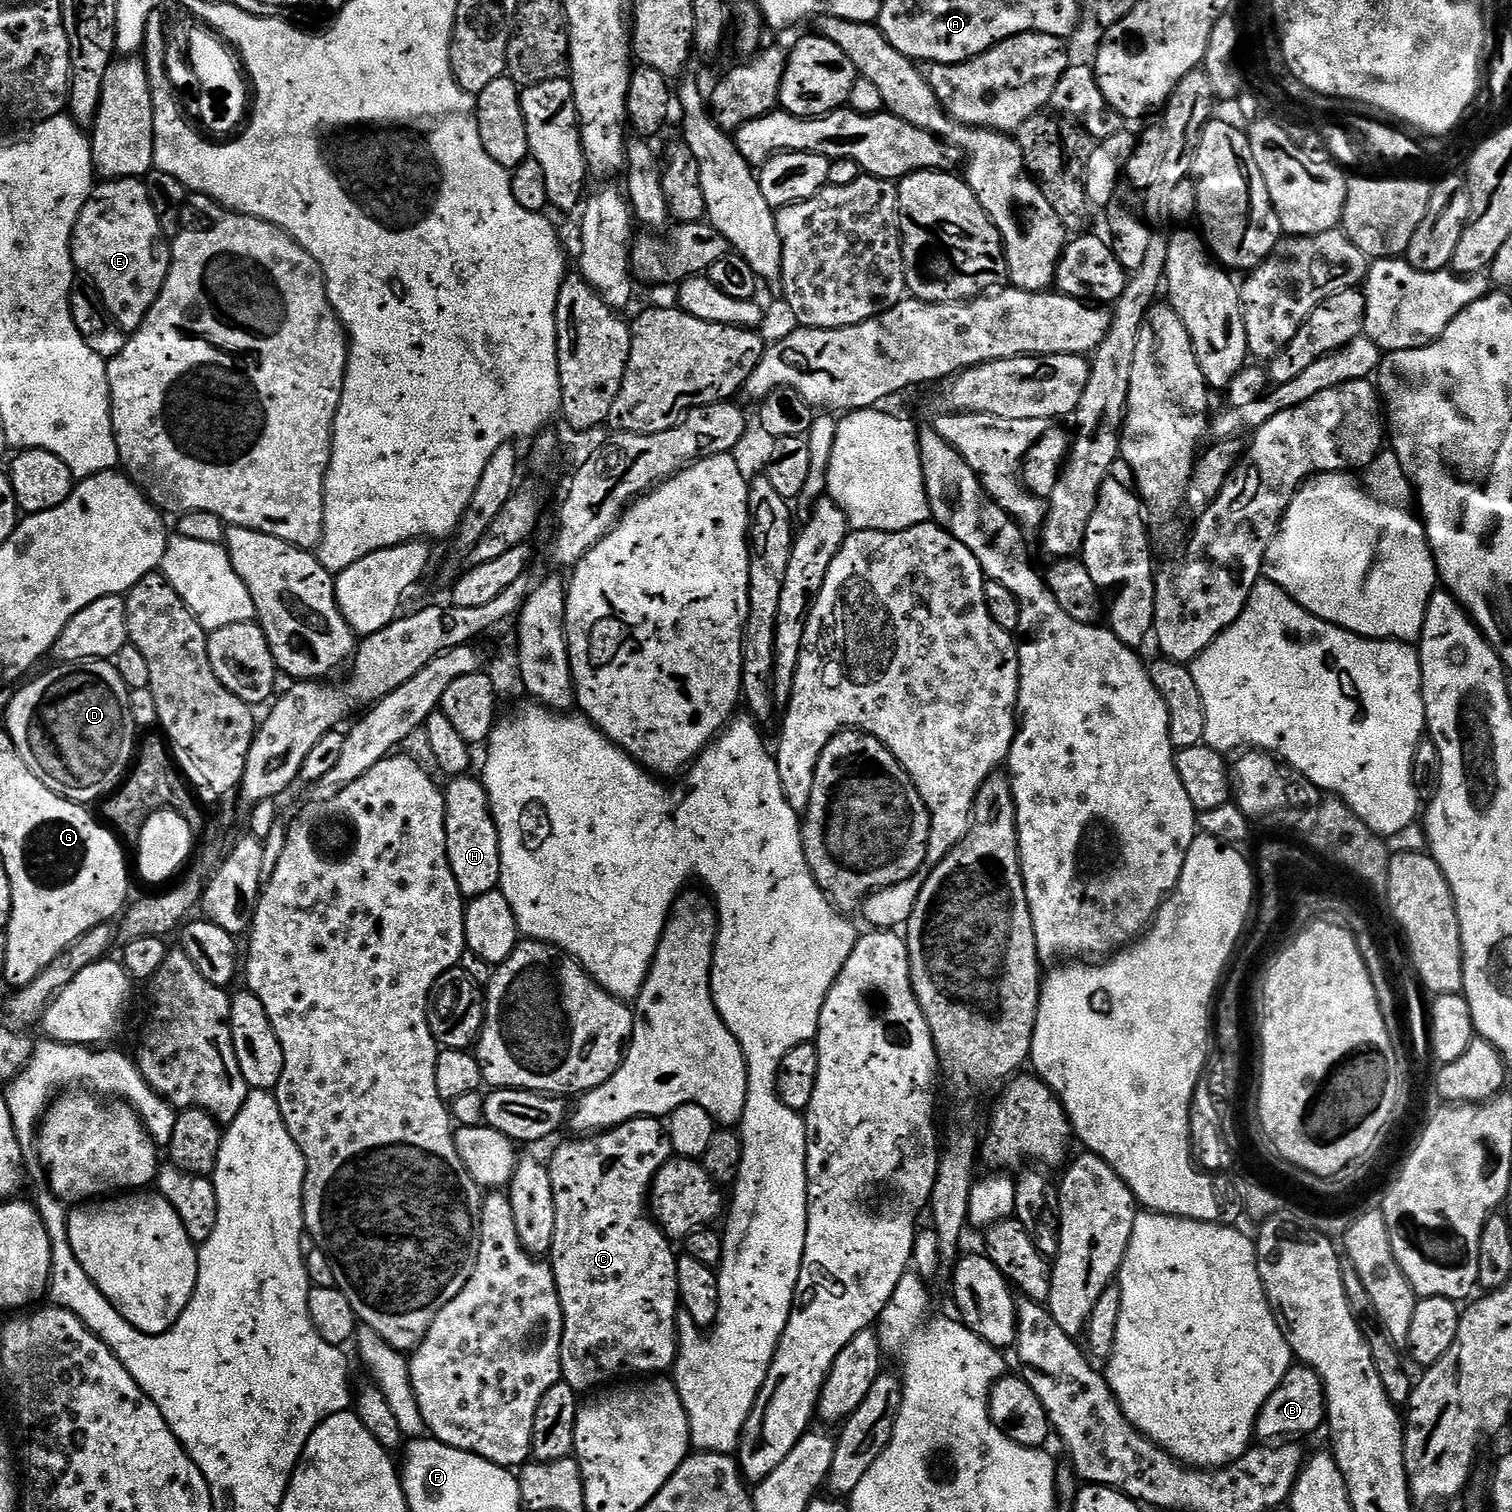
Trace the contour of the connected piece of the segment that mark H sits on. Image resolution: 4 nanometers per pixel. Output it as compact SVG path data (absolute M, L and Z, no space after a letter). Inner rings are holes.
M471 775L455 777L444 793L444 825L446 826L446 850L454 882L458 884L460 895L465 898L481 896L497 891L500 883L500 843L498 842L496 823L488 806L488 795L479 779L471 780Z

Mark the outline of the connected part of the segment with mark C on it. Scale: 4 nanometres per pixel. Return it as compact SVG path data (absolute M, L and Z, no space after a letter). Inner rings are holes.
M639 1116L639 1118L638 1118L638 1119L637 1119L637 1120L628 1120L628 1121L626 1121L626 1123L624 1123L624 1124L619 1124L619 1125L618 1125L618 1127L616 1127L616 1128L610 1128L610 1129L608 1129L608 1131L607 1131L607 1132L601 1132L601 1133L599 1133L599 1134L592 1134L592 1135L589 1135L589 1136L588 1136L588 1137L587 1137L587 1138L580 1138L580 1139L577 1139L577 1140L580 1140L580 1141L578 1141L578 1142L577 1142L577 1144L564 1144L564 1145L562 1145L562 1146L561 1146L561 1148L560 1148L560 1149L558 1149L558 1150L557 1150L557 1152L556 1152L556 1153L554 1153L554 1154L553 1154L553 1156L552 1156L552 1160L551 1160L551 1159L550 1159L550 1163L549 1163L549 1164L548 1164L548 1173L549 1173L549 1174L550 1174L550 1182L551 1182L551 1183L552 1183L552 1189L553 1189L553 1190L554 1190L554 1210L555 1210L555 1211L556 1211L556 1221L555 1221L555 1222L554 1222L554 1242L553 1242L553 1243L552 1243L552 1250L551 1250L551 1253L550 1253L550 1263L551 1263L551 1265L552 1265L552 1273L553 1273L553 1274L554 1274L554 1278L555 1278L555 1279L556 1279L556 1285L557 1285L557 1286L558 1286L558 1298L559 1298L559 1299L560 1299L560 1301L561 1301L561 1302L562 1302L562 1314L563 1314L563 1315L564 1315L564 1333L563 1333L563 1334L562 1334L562 1346L561 1346L561 1347L560 1347L560 1371L561 1371L561 1373L562 1373L562 1380L563 1380L563 1383L566 1383L566 1384L568 1384L568 1385L570 1385L570 1386L571 1386L571 1387L572 1387L572 1389L573 1389L573 1390L574 1390L574 1391L576 1391L576 1393L578 1393L578 1394L584 1394L584 1392L588 1392L588 1391L589 1391L589 1392L588 1392L588 1393L591 1393L591 1392L592 1392L592 1391L593 1391L593 1390L596 1390L596 1389L599 1389L599 1388L600 1388L600 1387L601 1387L601 1386L604 1386L604 1385L607 1385L607 1384L608 1384L608 1383L609 1383L609 1382L612 1382L612 1381L608 1381L608 1382L607 1382L607 1380L612 1380L612 1379L614 1379L614 1378L615 1378L615 1376L624 1376L624 1377L620 1377L620 1378L648 1378L648 1377L651 1377L651 1376L652 1376L652 1375L653 1375L653 1374L664 1374L664 1373L667 1373L667 1372L664 1372L664 1371L666 1371L666 1370L667 1370L667 1368L668 1368L668 1371L669 1371L669 1369L671 1369L671 1368L672 1368L672 1367L673 1367L673 1365L675 1365L675 1362L676 1362L676 1357L677 1357L677 1317L678 1317L678 1309L679 1309L679 1308L680 1308L680 1307L681 1307L681 1302L680 1302L680 1291L679 1291L679 1290L678 1290L678 1270L677 1270L677 1269L676 1269L676 1262L677 1262L677 1259L678 1259L678 1256L677 1256L677 1253L675 1253L675 1254L674 1254L674 1253L672 1253L672 1248L671 1248L671 1246L672 1246L672 1247L673 1247L673 1245L672 1245L672 1244L671 1244L671 1243L670 1243L670 1240L669 1240L669 1237L667 1237L667 1236L665 1236L665 1235L664 1235L664 1233L663 1233L663 1232L661 1232L661 1230L660 1230L660 1226L659 1226L659 1224L657 1224L657 1223L656 1223L656 1221L655 1221L655 1220L653 1220L653 1219L652 1219L652 1217L651 1217L651 1215L648 1215L648 1214L646 1214L646 1205L647 1205L647 1204L648 1204L648 1203L649 1203L649 1200L650 1200L650 1193L651 1193L651 1190L652 1190L652 1180L653 1180L653 1179L654 1179L654 1177L656 1177L656 1175L657 1175L657 1174L658 1174L658 1170L662 1170L662 1166L663 1166L663 1165L664 1165L664 1164L667 1164L667 1163L668 1163L668 1161L669 1161L669 1160L671 1160L671 1159L673 1159L673 1156L674 1156L674 1153L673 1153L673 1151L672 1151L672 1143L671 1143L671 1142L670 1142L670 1138L669 1138L669 1137L668 1137L668 1133L667 1133L667 1131L666 1131L666 1128L665 1128L665 1125L664 1125L664 1124L663 1124L663 1123L661 1123L661 1121L660 1121L660 1120L659 1120L659 1119L657 1119L657 1117L655 1117L655 1116Z

